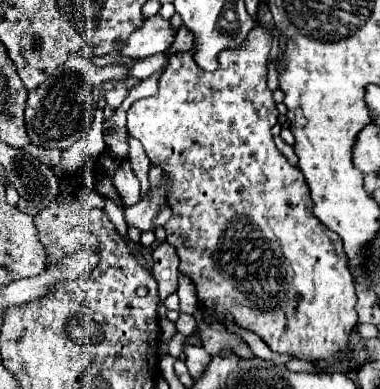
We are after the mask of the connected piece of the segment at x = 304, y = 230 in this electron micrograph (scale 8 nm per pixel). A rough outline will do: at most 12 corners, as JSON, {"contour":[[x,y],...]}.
{"contour":[[271,32],[171,54],[127,130],[199,304],[349,354],[341,238],[277,152]]}

